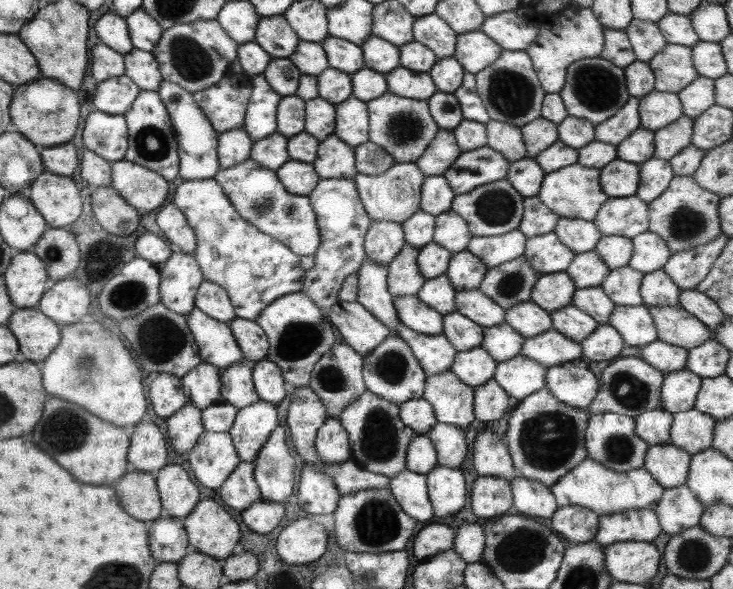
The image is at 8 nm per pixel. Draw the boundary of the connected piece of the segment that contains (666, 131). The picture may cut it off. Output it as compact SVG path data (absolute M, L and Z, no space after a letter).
M681 115L667 126L653 131L653 157L668 161L690 144L693 119Z

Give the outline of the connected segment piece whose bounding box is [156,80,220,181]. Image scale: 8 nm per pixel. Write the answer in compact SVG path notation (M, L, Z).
M162 80L156 91L173 126L177 142L179 178L183 181L213 178L220 168L216 153L218 134L211 128L211 123L193 100L192 94L177 84Z

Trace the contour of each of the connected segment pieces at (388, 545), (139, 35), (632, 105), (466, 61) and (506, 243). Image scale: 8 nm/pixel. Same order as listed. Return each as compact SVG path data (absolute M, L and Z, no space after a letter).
M373 488L340 496L333 516L333 538L338 547L351 553L381 554L404 550L417 524L401 510L388 489Z
M141 7L125 18L133 49L152 51L161 38L162 28Z
M629 97L627 102L613 116L594 125L593 140L610 145L619 144L639 127L638 99Z
M469 31L456 34L453 58L464 72L475 75L489 67L501 54L502 48L497 46L485 33Z
M515 229L497 236L472 236L466 249L488 269L520 257L525 241L526 236Z

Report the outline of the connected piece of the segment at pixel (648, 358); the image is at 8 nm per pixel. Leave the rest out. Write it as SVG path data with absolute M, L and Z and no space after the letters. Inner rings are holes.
M653 340L653 342L649 342L640 349L641 354L639 357L663 374L685 368L687 350L683 348Z

